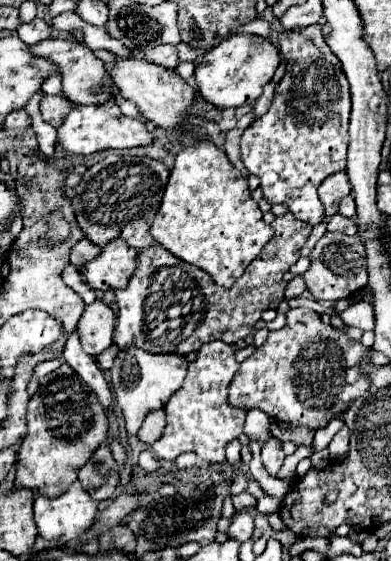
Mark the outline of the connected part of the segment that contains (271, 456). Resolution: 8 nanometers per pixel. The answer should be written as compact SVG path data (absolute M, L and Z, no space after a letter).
M271 437L265 445L263 445L263 453L261 453L261 461L265 465L265 469L269 471L269 475L275 475L283 461L285 461L285 453L283 453L283 443L275 437Z

